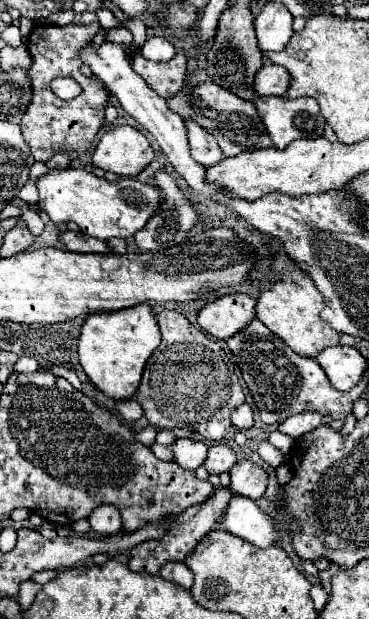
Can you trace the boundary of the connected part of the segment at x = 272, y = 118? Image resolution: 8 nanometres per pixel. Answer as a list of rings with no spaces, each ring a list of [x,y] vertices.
[[[259,97],[255,105],[277,149],[285,149],[295,139],[323,137],[327,127],[319,103],[309,97]]]

